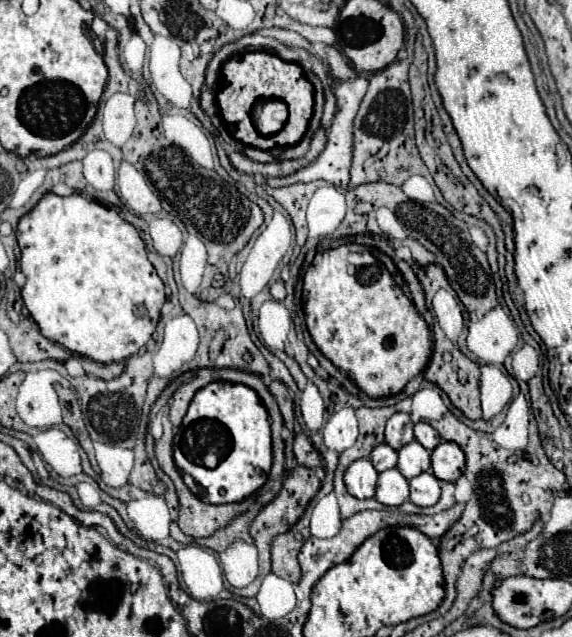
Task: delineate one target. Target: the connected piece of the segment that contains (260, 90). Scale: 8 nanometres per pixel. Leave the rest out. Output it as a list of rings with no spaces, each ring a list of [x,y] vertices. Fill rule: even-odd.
[[[253,51],[253,53],[245,53],[241,57],[231,59],[225,65],[223,73],[225,73],[227,85],[217,95],[217,107],[219,107],[223,121],[227,123],[229,131],[231,131],[231,135],[237,141],[241,141],[243,145],[249,145],[249,147],[263,149],[263,151],[299,143],[299,139],[303,137],[307,123],[311,119],[311,111],[313,111],[313,85],[307,81],[307,77],[299,65],[279,59],[275,53]],[[259,99],[279,99],[289,107],[289,119],[283,125],[283,129],[277,131],[275,135],[263,137],[257,133],[257,129],[253,125],[251,109],[253,109],[253,103]]]

